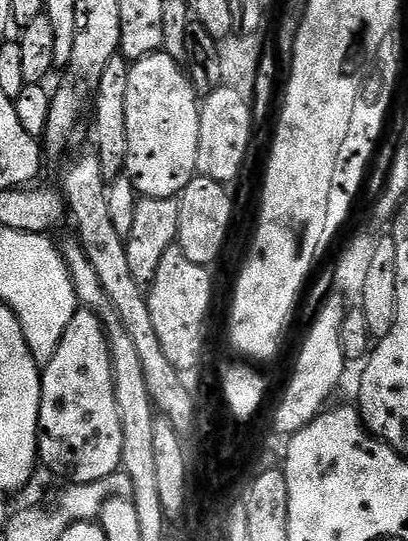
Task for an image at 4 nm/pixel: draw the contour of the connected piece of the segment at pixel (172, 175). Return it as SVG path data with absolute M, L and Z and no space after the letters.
M163 50L136 60L130 66L127 77L127 145L129 156L125 162L124 174L128 175L138 196L167 197L180 196L190 181L197 175L197 154L199 153L199 96L189 80L186 68L172 60Z

